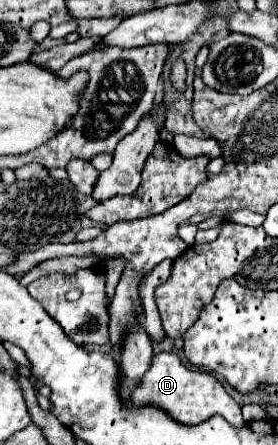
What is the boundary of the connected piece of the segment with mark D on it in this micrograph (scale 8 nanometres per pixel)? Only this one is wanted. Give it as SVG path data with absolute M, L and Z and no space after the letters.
M157 353L151 359L151 367L141 377L135 389L131 389L133 405L157 405L165 409L175 421L185 425L197 425L213 415L225 417L233 427L241 427L241 405L223 389L223 385L209 373L187 369L175 353Z

